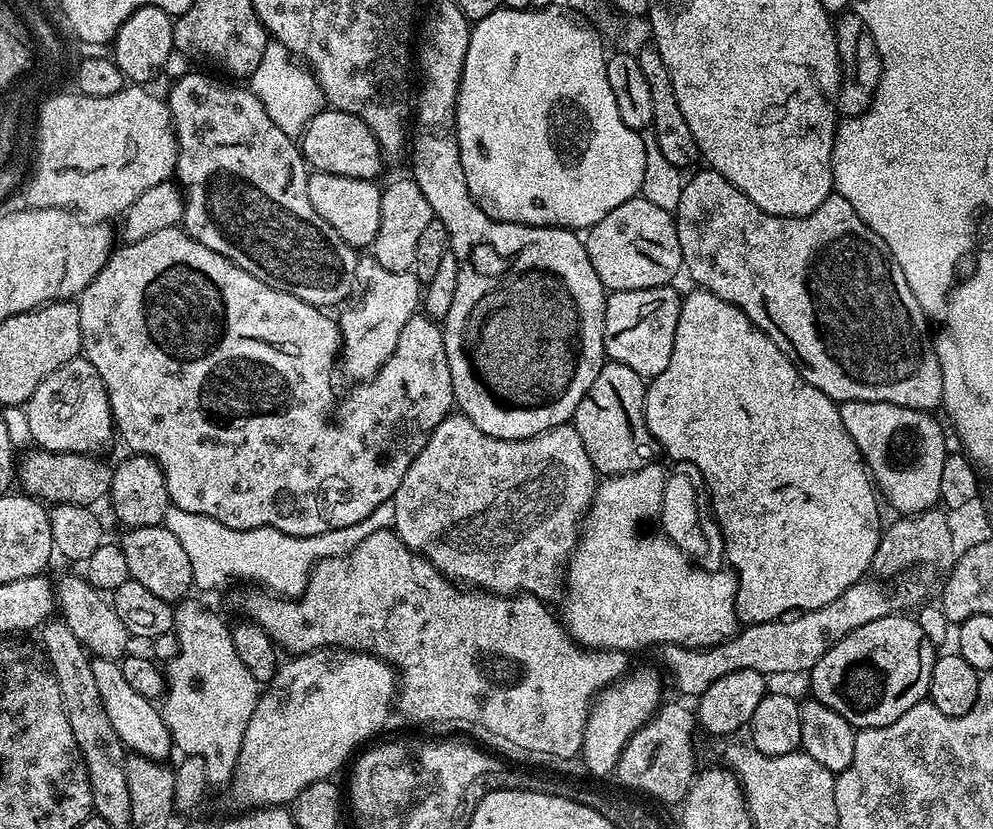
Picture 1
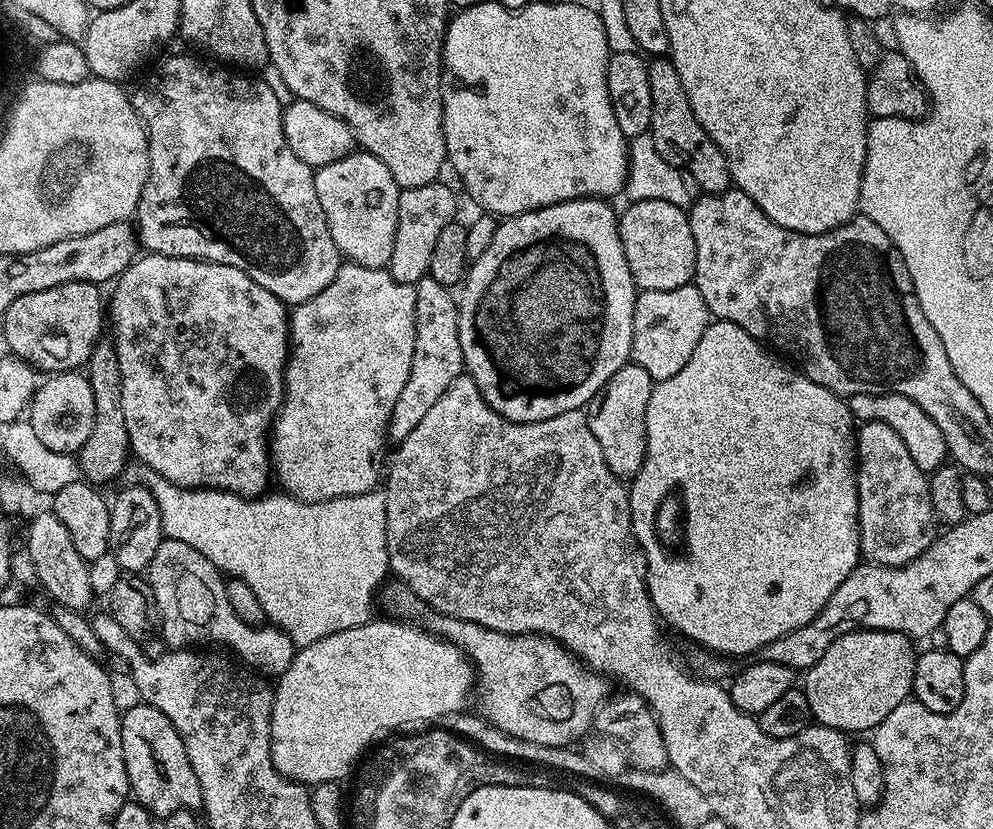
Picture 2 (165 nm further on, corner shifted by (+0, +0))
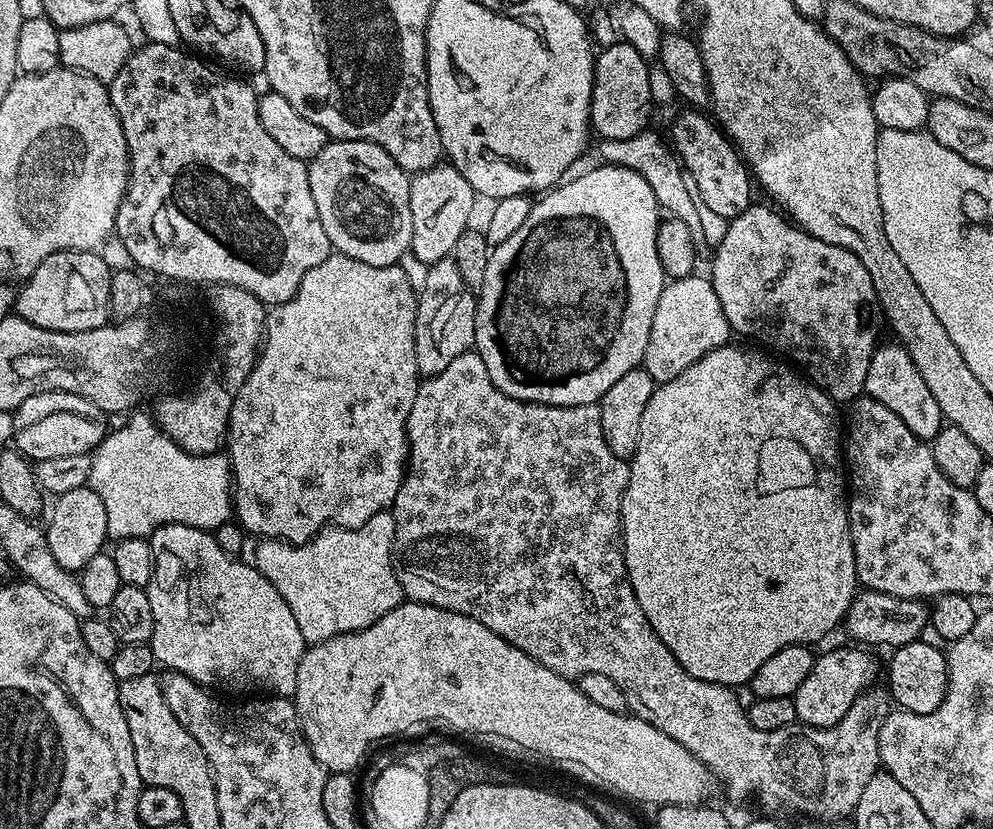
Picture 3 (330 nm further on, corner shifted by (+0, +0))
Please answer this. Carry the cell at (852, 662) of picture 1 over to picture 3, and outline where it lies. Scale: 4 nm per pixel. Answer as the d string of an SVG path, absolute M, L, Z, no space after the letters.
M852 646L856 648L832 648L829 652L824 652L815 657L812 662L812 669L810 670L810 674L806 674L806 682L802 682L802 686L798 686L798 690L795 694L795 702L796 702L796 719L799 723L806 724L810 728L829 728L830 726L834 726L843 716L846 714L846 710L850 710L850 706L854 706L854 702L857 698L859 698L862 693L867 692L869 688L873 687L877 683L876 680L876 660L871 656L871 651L865 650L860 646Z

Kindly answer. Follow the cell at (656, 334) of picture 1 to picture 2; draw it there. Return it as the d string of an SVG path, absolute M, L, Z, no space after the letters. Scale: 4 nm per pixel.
M695 283L672 290L641 291L634 306L631 363L642 366L654 382L674 378L690 362L690 354L694 354L694 346L698 346L709 323L708 307Z

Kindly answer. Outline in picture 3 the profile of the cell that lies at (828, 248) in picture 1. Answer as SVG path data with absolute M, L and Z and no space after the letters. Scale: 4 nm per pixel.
M753 202L746 210L742 210L742 214L738 214L734 219L728 221L728 229L722 238L722 242L715 245L714 251L711 253L711 256L713 256L710 279L714 286L714 294L718 294L718 302L722 302L722 314L726 314L726 322L732 327L733 333L737 337L753 336L754 339L761 340L764 344L769 344L769 346L764 346L771 349L773 353L779 354L781 357L789 356L789 358L784 358L791 361L793 365L801 364L801 366L796 366L803 369L807 379L811 380L817 388L822 389L833 400L837 402L843 402L843 400L851 402L863 393L864 383L866 382L866 370L870 370L872 356L882 340L882 337L880 337L880 324L882 328L880 297L874 290L874 282L870 278L870 270L866 270L866 266L862 266L860 259L850 250L814 238L809 232L805 232L803 228L793 223L791 219L781 215L775 207L772 208L767 208L766 205L760 204L760 202Z

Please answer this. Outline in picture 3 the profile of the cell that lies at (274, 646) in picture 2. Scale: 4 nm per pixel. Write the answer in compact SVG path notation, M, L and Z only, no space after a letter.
M163 524L155 528L150 537L152 553L154 554L154 574L150 578L146 589L150 598L150 611L154 613L154 630L150 647L156 664L167 669L169 672L181 672L186 674L196 684L201 686L213 686L217 684L220 688L233 688L240 694L275 694L285 698L292 698L296 695L296 675L298 674L298 662L304 657L306 645L302 638L302 630L298 630L298 622L294 619L294 610L286 606L286 598L278 594L274 582L270 582L251 563L243 564L243 559L233 558L228 555L222 546L218 546L215 535L211 531L186 526L185 524Z

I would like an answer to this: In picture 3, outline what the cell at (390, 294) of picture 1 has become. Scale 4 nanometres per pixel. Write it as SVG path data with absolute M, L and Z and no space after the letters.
M333 254L326 258L326 262L321 262L318 266L314 266L314 270L310 270L310 274L306 274L306 278L302 278L302 282L298 286L298 290L286 302L275 305L267 313L264 322L264 338L262 347L256 358L256 365L250 370L250 374L246 378L246 382L242 382L242 386L238 390L238 394L234 398L234 402L230 406L230 418L228 419L228 434L226 437L226 455L228 461L232 463L232 495L234 497L234 516L245 533L256 535L256 538L266 540L282 540L289 544L304 544L307 540L312 539L322 528L335 526L337 528L361 528L366 522L370 522L370 518L374 518L374 514L389 511L394 502L394 498L398 494L401 482L404 481L406 475L406 449L408 446L408 419L410 418L410 406L414 406L414 398L416 397L416 389L418 387L418 373L416 371L416 302L418 294L410 286L410 282L406 282L406 274L401 270L399 264L391 264L390 266L366 266L366 262L358 262L349 256L341 256Z

